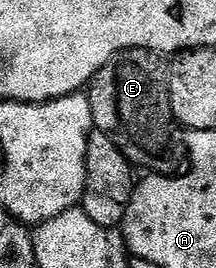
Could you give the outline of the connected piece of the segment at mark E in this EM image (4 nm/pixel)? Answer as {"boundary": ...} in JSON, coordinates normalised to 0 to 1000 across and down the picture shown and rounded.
{"boundary":[[[565,187],[431,287],[403,325],[403,362],[421,388],[435,474],[505,500],[639,623],[676,619],[676,638],[718,649],[819,657],[861,631],[880,601],[875,519],[856,474],[801,425],[773,276],[759,257],[745,265],[745,246],[722,224],[731,228],[681,187]]]}

